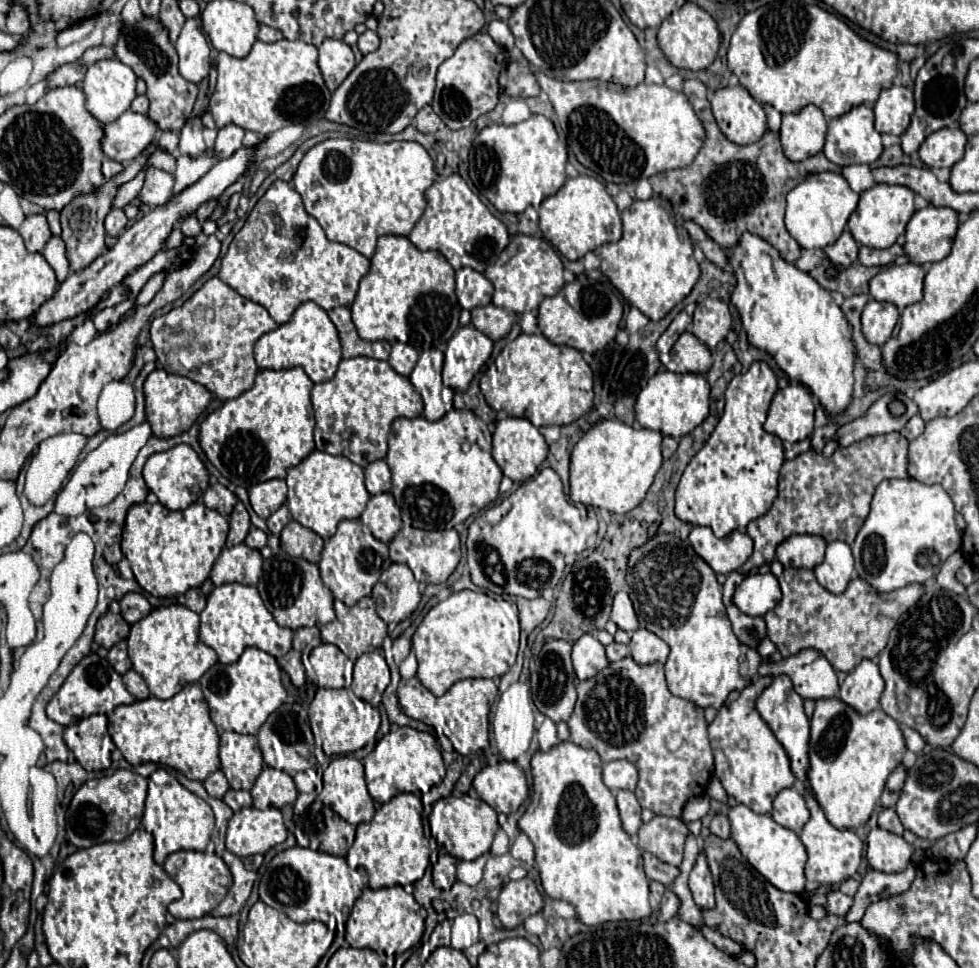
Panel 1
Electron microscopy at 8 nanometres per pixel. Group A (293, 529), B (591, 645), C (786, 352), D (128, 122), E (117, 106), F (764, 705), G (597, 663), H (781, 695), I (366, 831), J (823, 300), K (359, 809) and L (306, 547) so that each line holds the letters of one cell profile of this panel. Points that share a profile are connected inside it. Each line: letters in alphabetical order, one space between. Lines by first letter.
A L
B G
C J
D
E
F H
I
K

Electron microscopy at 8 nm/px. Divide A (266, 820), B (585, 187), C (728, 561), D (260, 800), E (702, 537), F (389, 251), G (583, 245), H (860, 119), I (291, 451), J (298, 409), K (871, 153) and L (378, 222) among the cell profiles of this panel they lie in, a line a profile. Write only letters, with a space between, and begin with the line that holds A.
A
B G
C E
D
F
H K
I J
L

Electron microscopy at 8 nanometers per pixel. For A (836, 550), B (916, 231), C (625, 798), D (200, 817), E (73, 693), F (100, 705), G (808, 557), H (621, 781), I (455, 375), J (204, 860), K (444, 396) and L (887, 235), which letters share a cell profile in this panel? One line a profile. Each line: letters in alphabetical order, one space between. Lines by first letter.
A
B
C
D
E F
G
H
I
J
K
L

